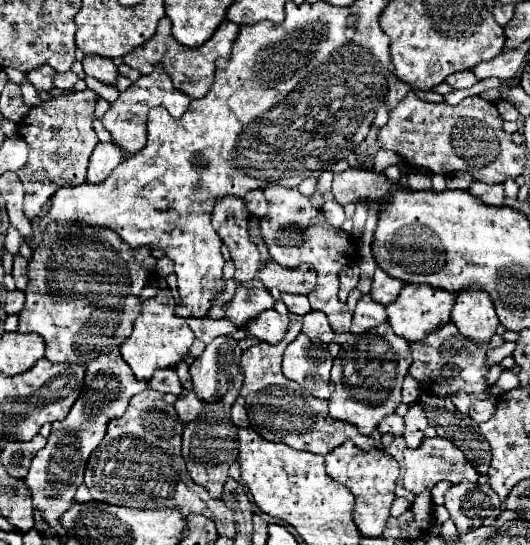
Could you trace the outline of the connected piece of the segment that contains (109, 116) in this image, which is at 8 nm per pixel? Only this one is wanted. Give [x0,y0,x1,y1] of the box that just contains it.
[102,64,190,154]

